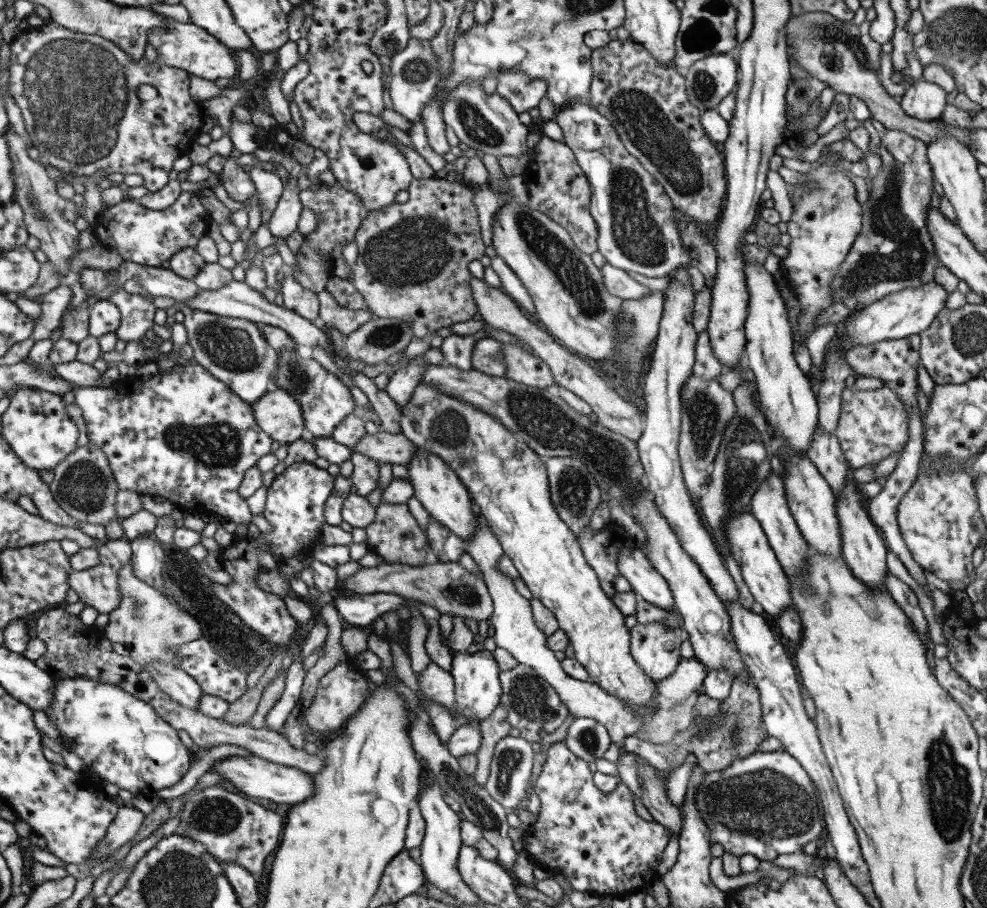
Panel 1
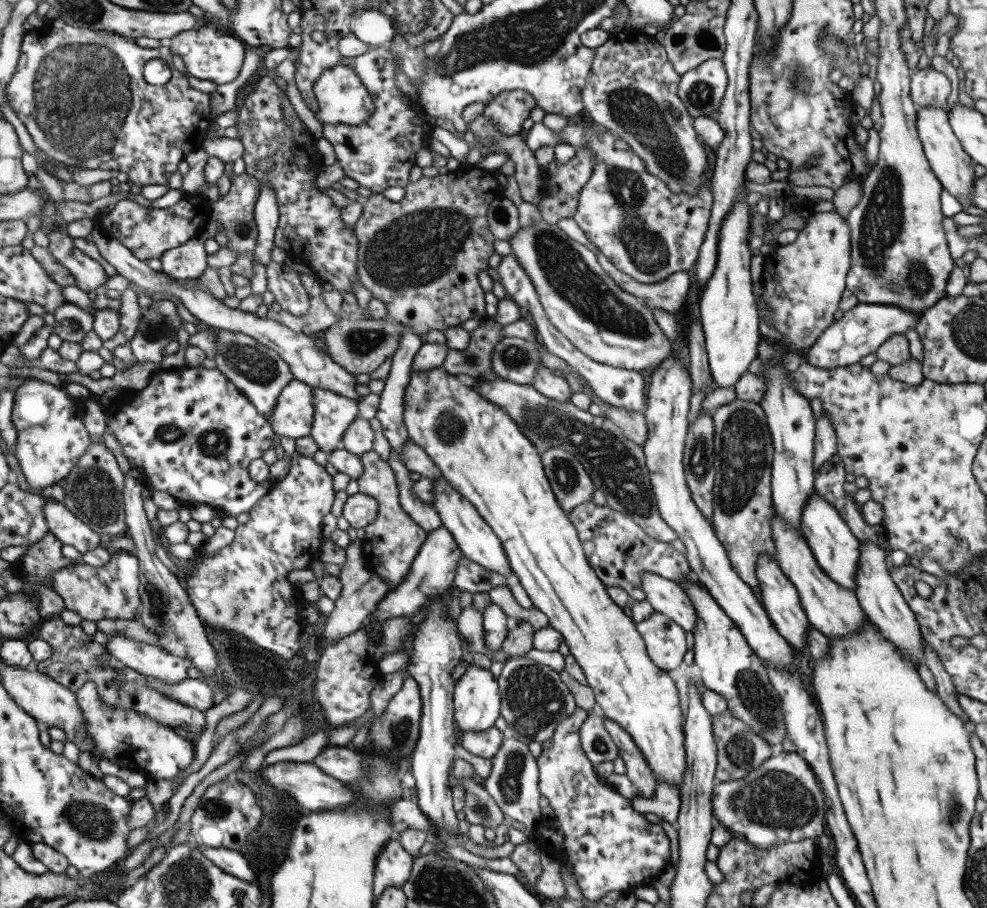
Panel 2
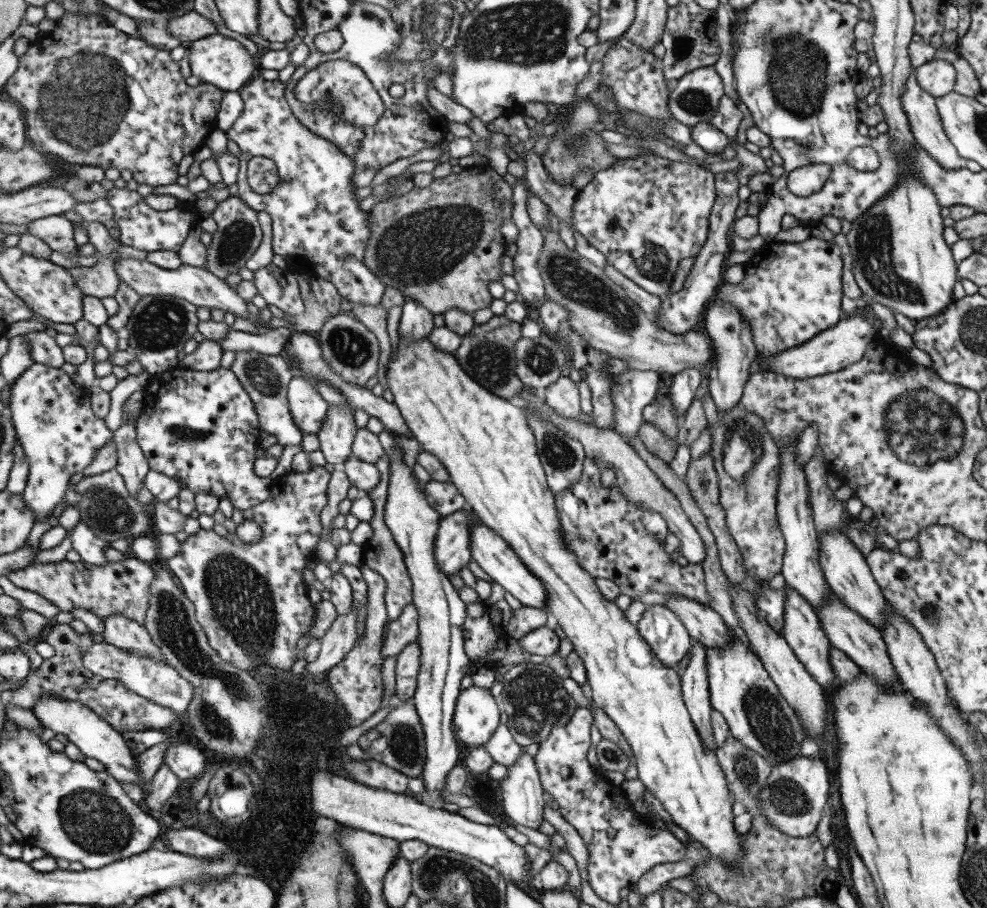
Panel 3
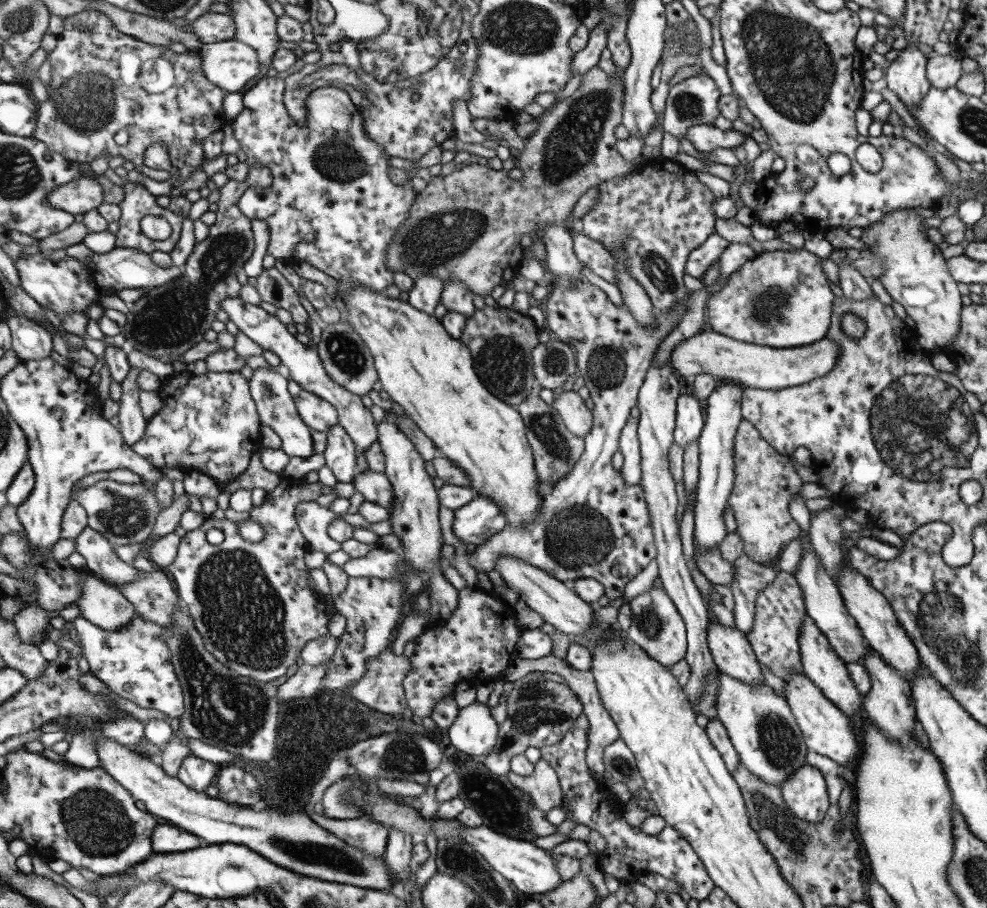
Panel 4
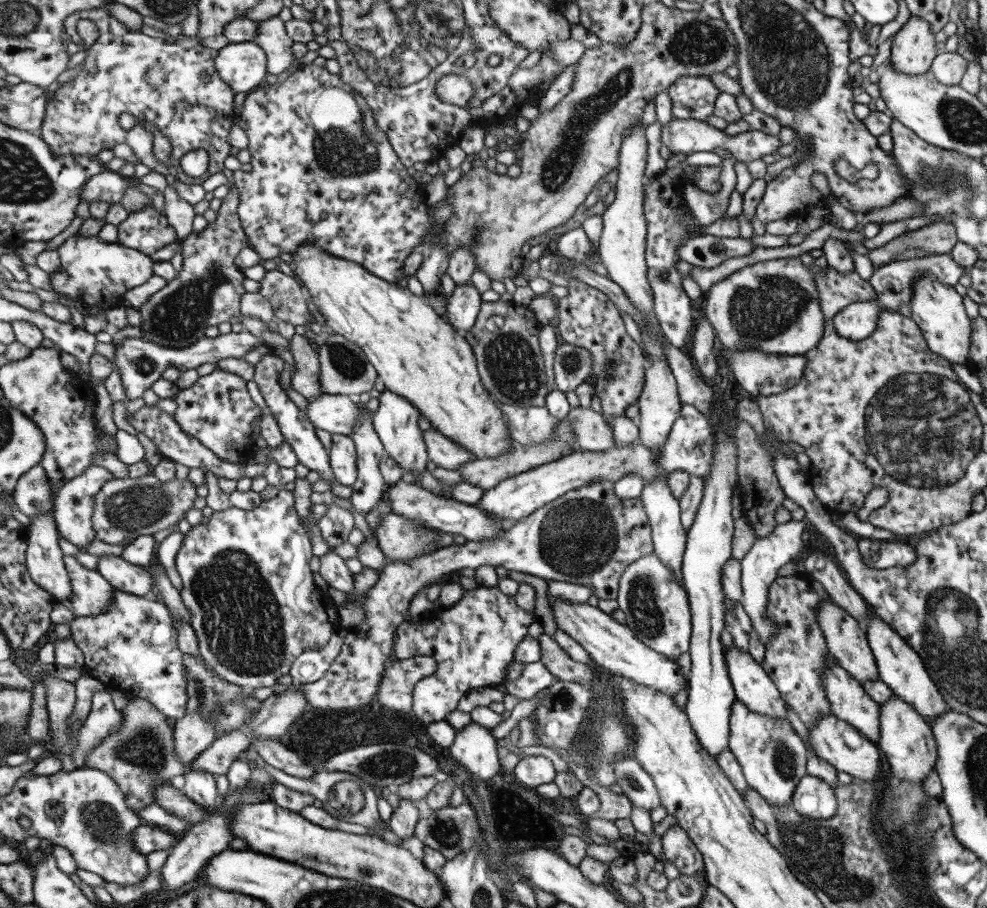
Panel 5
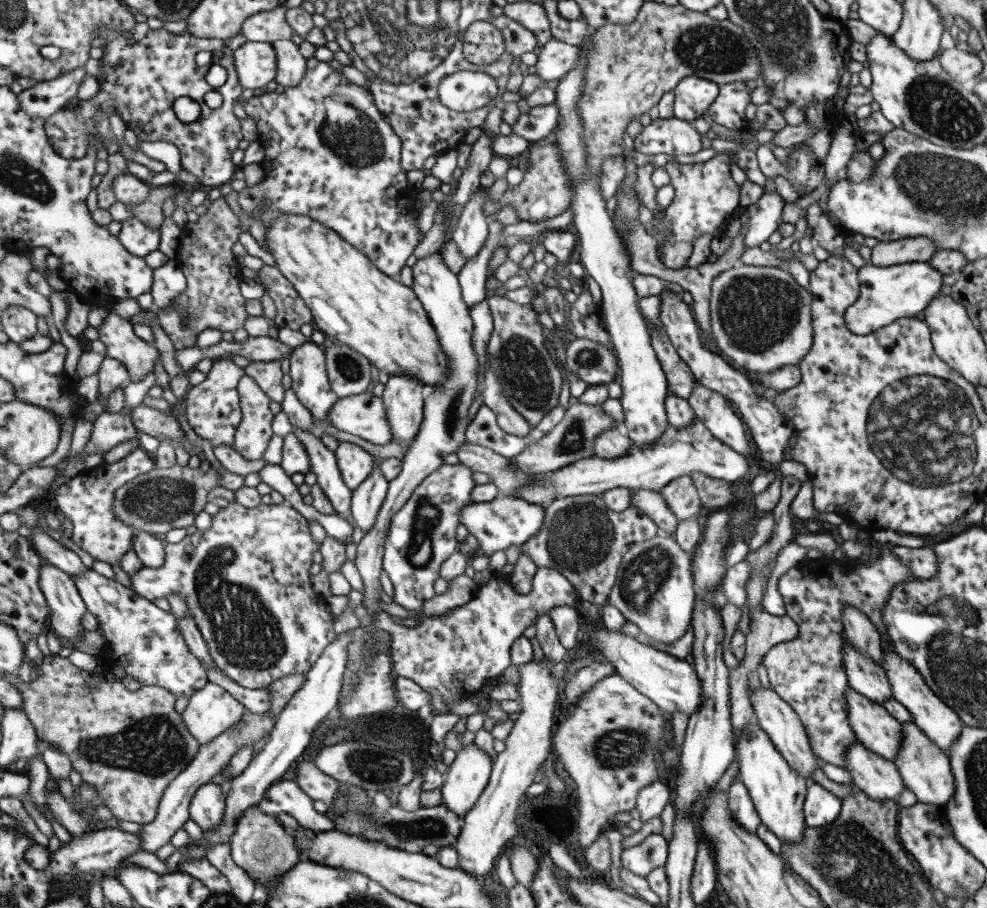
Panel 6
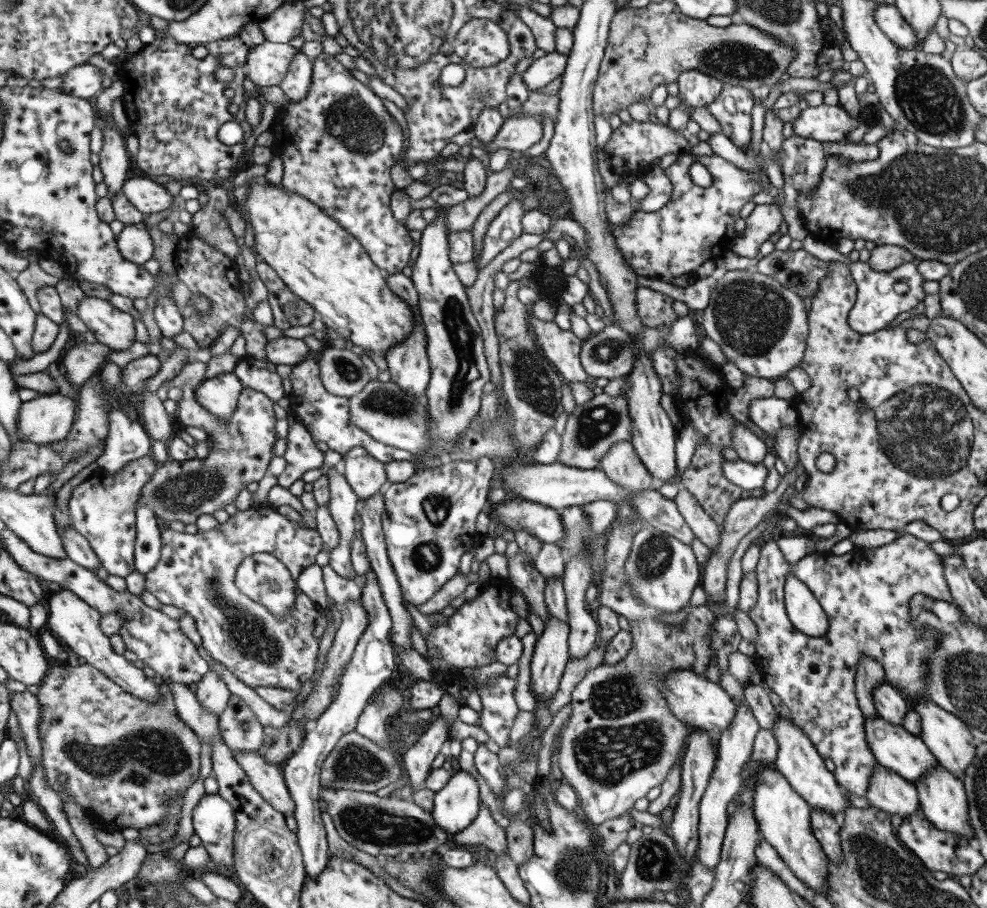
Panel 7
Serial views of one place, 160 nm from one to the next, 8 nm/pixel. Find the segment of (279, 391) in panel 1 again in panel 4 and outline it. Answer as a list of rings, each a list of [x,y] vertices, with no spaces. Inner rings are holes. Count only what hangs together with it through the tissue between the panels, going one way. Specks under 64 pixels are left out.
[[[290,378],[287,388],[291,391],[293,398],[296,399],[301,418],[304,419],[307,426],[310,426],[313,430],[325,432],[333,425],[339,424],[336,407],[328,400],[305,390],[301,383],[295,382],[292,378]]]

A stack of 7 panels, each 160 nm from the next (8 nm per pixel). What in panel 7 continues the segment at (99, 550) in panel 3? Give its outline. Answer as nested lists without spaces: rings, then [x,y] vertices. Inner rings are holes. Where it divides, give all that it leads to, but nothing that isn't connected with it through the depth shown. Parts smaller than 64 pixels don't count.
[[[253,505],[246,511],[237,511],[228,521],[219,524],[215,531],[185,534],[169,528],[162,532],[161,542],[161,558],[157,566],[146,574],[147,591],[161,604],[183,609],[196,620],[203,639],[202,645],[215,660],[222,662],[239,680],[254,689],[258,686],[272,686],[300,691],[312,680],[319,660],[321,634],[326,627],[323,608],[297,588],[295,608],[286,615],[277,615],[239,590],[235,584],[235,576],[247,556],[269,552],[285,563],[294,580],[297,580],[305,568],[316,563],[317,555],[322,551],[322,546],[325,546],[317,529],[311,530],[297,522],[291,522],[289,518],[279,514],[274,506]]]

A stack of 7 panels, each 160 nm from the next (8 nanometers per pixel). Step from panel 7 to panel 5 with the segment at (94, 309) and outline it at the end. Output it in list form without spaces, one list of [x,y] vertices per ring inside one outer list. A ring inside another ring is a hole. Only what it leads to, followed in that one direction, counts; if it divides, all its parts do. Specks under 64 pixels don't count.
[[[242,330],[240,333],[230,332],[210,338],[203,337],[199,342],[186,346],[184,349],[180,347],[167,347],[156,342],[149,342],[143,338],[127,338],[117,344],[115,350],[115,366],[122,371],[122,379],[125,387],[125,394],[128,400],[141,398],[153,384],[162,378],[163,373],[169,367],[175,367],[179,370],[191,370],[197,368],[199,364],[217,364],[218,361],[226,358],[243,358],[250,350],[259,345],[265,345],[264,340],[253,336],[249,331]]]

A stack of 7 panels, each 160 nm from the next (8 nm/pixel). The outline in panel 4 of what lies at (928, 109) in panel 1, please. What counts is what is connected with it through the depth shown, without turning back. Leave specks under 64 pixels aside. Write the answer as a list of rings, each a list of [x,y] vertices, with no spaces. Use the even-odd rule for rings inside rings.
[[[935,55],[928,58],[925,65],[925,76],[931,88],[943,90],[954,86],[960,77],[959,58],[949,55]]]

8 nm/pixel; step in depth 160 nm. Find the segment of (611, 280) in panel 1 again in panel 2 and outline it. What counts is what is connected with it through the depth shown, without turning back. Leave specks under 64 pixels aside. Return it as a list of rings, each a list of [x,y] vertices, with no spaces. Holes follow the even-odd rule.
[[[597,254],[595,258],[607,276],[621,290],[640,298],[648,308],[660,308],[673,314],[677,314],[682,308],[691,283],[691,276],[687,270],[674,272],[663,281],[645,284],[617,270],[605,256]]]

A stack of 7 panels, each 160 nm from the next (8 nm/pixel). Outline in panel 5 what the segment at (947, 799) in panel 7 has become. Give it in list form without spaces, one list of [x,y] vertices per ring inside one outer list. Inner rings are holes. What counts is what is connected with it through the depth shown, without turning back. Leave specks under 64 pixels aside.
[[[891,695],[878,704],[879,747],[893,778],[910,783],[921,783],[936,763],[936,746],[931,728],[922,716],[898,696]]]

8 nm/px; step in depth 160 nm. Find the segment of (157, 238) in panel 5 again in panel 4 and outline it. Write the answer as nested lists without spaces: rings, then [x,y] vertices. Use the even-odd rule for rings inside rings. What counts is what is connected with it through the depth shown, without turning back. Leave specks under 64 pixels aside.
[[[127,183],[122,187],[125,191],[125,200],[120,204],[120,207],[122,208],[122,217],[118,220],[120,227],[116,233],[117,247],[136,248],[137,250],[148,252],[149,255],[155,251],[168,253],[173,252],[179,242],[179,239],[182,237],[182,231],[184,230],[184,218],[179,216],[179,214],[175,214],[175,212],[168,208],[159,206],[159,203],[155,198],[153,198],[151,192],[146,190],[143,185]],[[149,215],[163,216],[163,218],[166,218],[172,224],[173,232],[167,240],[153,240],[142,231],[142,218]]]

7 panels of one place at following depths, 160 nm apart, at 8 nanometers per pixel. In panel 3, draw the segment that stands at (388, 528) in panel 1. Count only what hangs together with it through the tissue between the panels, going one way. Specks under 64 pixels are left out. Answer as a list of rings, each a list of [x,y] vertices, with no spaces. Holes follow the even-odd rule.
[[[385,454],[374,464],[377,473],[379,473],[379,482],[373,486],[369,492],[365,494],[371,499],[373,503],[373,518],[369,520],[368,524],[373,529],[373,536],[367,542],[361,544],[363,549],[362,564],[367,568],[374,570],[385,582],[384,593],[384,608],[389,621],[395,620],[399,616],[401,610],[412,604],[412,585],[406,571],[406,566],[403,560],[403,553],[398,549],[398,546],[393,542],[389,530],[383,524],[383,508],[385,505],[385,498],[387,497],[387,485],[389,485],[389,460],[385,458]]]

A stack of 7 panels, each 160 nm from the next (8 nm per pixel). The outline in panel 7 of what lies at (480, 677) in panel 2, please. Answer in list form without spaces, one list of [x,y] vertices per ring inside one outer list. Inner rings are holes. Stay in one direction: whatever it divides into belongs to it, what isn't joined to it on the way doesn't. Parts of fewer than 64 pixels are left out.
[[[455,767],[449,780],[433,797],[432,817],[447,836],[463,830],[479,812],[477,781],[466,770]]]

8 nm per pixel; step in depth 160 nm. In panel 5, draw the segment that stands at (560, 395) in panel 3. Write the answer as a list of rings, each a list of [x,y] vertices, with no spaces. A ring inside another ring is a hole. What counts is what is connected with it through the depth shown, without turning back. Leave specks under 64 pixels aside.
[[[578,406],[570,408],[565,417],[580,450],[603,451],[613,447],[612,431],[600,413]]]

